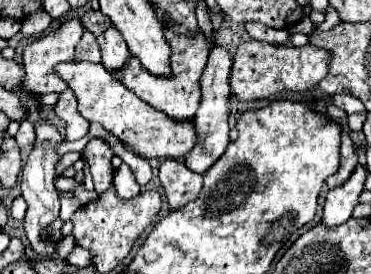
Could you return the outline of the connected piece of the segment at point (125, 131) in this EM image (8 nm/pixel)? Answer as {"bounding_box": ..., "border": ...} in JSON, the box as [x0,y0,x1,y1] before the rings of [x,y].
{"bounding_box":[55,63,195,159],"border":[[[59,63],[55,75],[61,77],[77,97],[77,111],[91,123],[101,123],[109,133],[121,139],[133,153],[143,159],[181,159],[195,145],[193,125],[179,125],[163,117],[157,109],[151,109],[135,93],[131,93],[121,81],[111,77],[103,65],[95,63]]]}

